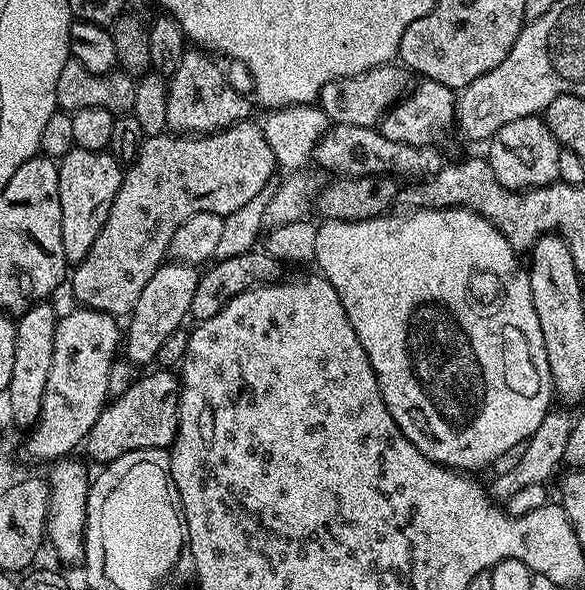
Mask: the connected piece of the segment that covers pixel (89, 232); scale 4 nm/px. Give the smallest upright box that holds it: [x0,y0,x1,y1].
[58,148,125,263]

